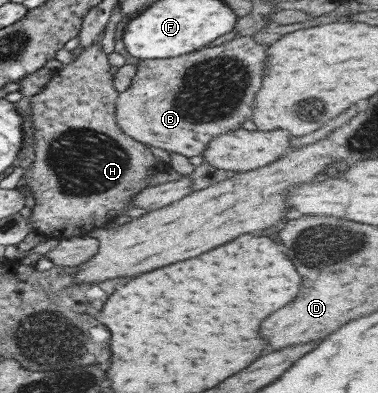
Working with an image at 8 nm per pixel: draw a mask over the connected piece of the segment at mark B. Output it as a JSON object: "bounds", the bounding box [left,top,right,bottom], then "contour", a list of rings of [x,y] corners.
{"bounds":[115,35,265,158],"contour":[[[247,35],[179,57],[138,62],[129,87],[115,101],[117,127],[142,145],[187,158],[201,156],[209,140],[251,118],[255,92],[261,88],[261,64],[265,48]]]}

